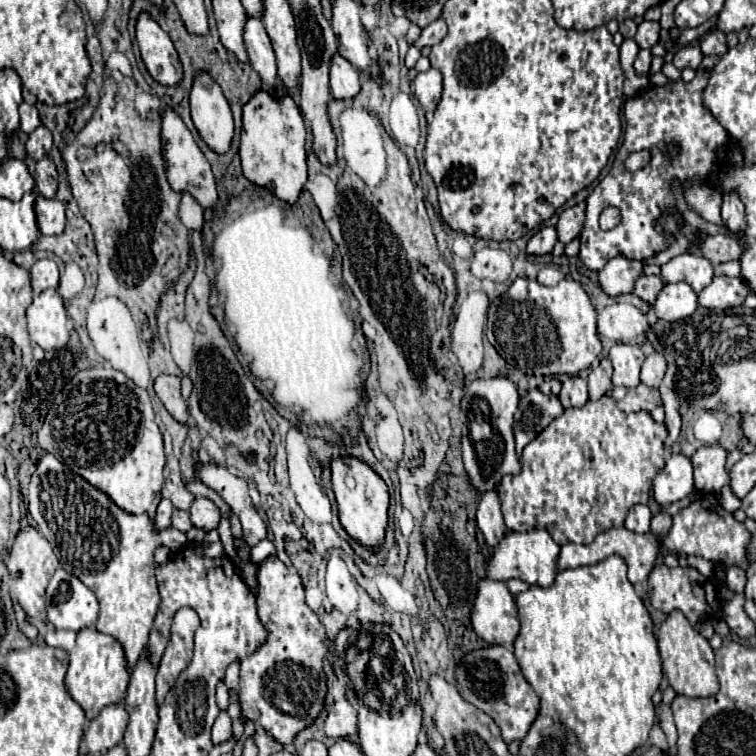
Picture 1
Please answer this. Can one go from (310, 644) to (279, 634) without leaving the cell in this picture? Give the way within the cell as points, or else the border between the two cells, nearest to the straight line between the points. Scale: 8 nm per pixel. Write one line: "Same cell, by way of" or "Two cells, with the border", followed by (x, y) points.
Same cell, by way of (295, 637)

